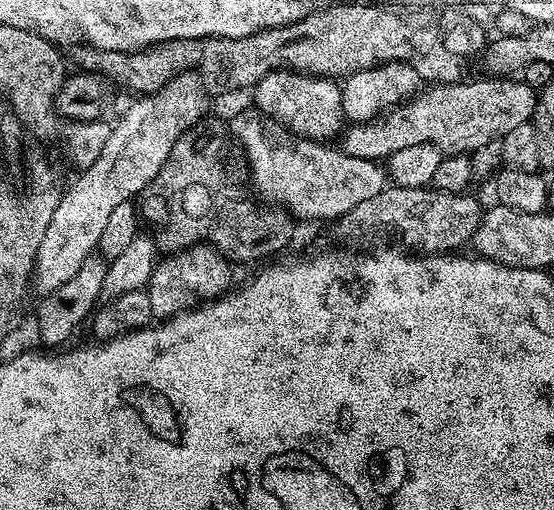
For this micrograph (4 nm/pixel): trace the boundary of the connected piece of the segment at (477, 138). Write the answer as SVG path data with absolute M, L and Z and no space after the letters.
M494 77L483 78L480 82L460 80L432 85L392 110L384 110L369 122L348 125L341 134L341 149L349 156L387 160L401 148L413 148L413 144L427 142L450 156L470 155L485 144L499 142L513 132L513 128L531 121L537 94L514 77Z

